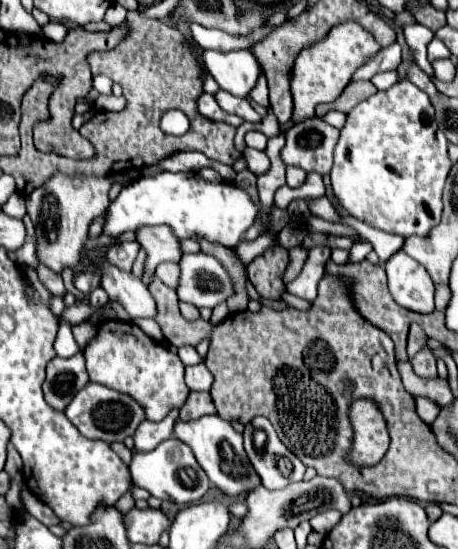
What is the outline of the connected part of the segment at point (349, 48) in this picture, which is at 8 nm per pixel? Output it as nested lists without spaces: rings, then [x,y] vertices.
[[[354,21],[332,27],[328,39],[300,51],[292,69],[292,85],[290,85],[290,91],[294,97],[292,121],[300,123],[308,117],[314,117],[316,105],[334,101],[348,85],[348,79],[352,77],[356,67],[364,63],[364,59],[374,55],[376,51],[380,51],[380,45],[372,39],[372,35],[368,35],[368,31],[364,31]]]

